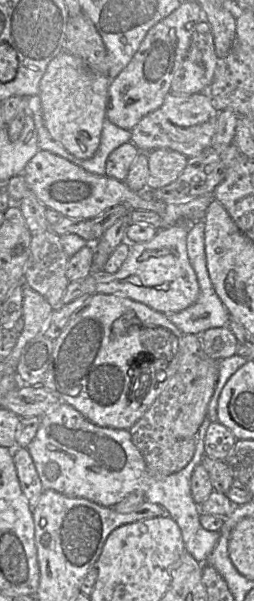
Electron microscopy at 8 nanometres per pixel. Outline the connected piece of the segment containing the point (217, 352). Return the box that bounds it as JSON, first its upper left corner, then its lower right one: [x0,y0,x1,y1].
[199,326,238,360]

